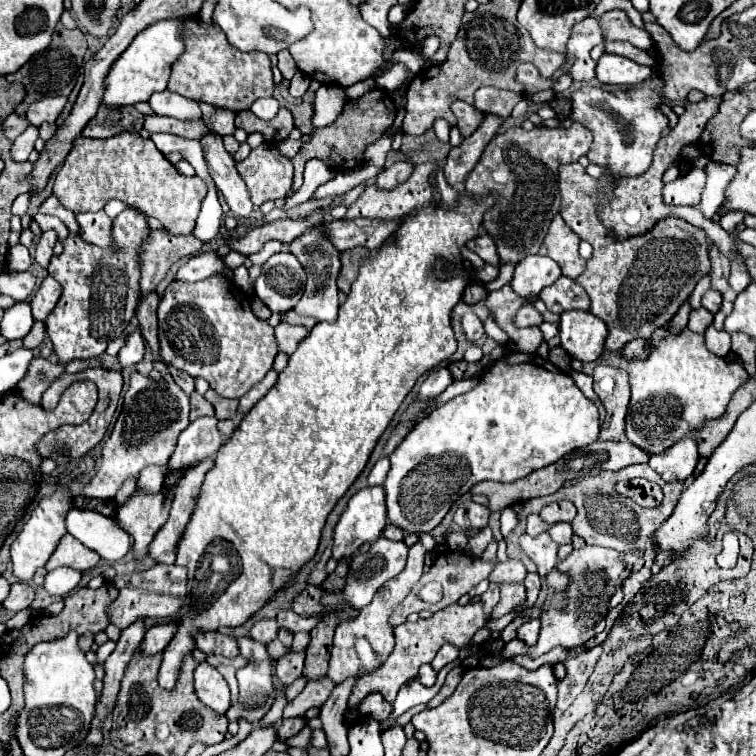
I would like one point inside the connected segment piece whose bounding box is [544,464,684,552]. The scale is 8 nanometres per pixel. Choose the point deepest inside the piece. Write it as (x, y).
(604, 518)

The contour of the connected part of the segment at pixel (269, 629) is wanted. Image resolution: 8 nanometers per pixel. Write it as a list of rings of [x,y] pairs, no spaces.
[[[274,618],[258,620],[258,622],[254,622],[254,626],[252,626],[252,630],[250,630],[250,636],[252,636],[254,640],[262,642],[262,644],[274,640],[276,634],[278,634],[278,624],[276,624]]]

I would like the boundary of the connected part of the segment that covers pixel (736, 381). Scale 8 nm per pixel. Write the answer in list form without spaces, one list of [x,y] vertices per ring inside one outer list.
[[[658,328],[652,336],[648,360],[628,362],[630,374],[630,410],[626,416],[626,436],[632,444],[650,454],[670,448],[690,434],[690,428],[704,420],[722,416],[732,394],[746,382],[748,374],[740,362],[728,362],[706,348],[704,336],[682,330],[678,336]]]

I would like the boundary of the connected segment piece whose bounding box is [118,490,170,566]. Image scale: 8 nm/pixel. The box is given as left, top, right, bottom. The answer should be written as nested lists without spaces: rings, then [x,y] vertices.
[[[162,490],[158,494],[134,492],[134,496],[120,508],[118,522],[134,538],[134,562],[140,562],[148,556],[148,546],[154,540],[156,532],[168,518],[170,510],[170,492]]]

